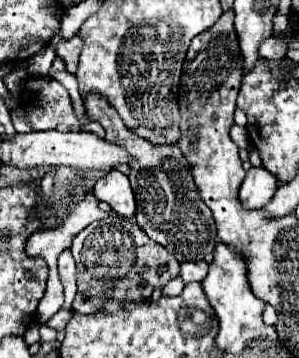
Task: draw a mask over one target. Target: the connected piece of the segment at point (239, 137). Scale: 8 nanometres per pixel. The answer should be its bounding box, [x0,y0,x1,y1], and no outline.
[230,123,250,147]

